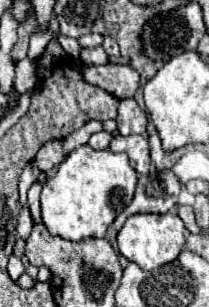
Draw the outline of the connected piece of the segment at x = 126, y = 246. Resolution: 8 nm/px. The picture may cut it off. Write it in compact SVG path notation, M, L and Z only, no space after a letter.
M177 213L165 215L131 215L117 235L119 251L127 261L137 263L143 271L151 271L177 259L185 245L185 225Z

